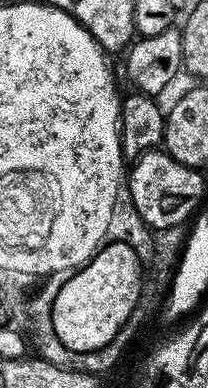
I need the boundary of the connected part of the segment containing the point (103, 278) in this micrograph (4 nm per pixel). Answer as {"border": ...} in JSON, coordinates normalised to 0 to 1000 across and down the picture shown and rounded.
{"border":[[[500,624],[457,660],[303,719],[255,786],[255,848],[332,899],[428,905],[524,889],[688,771],[697,680],[606,626]]]}

